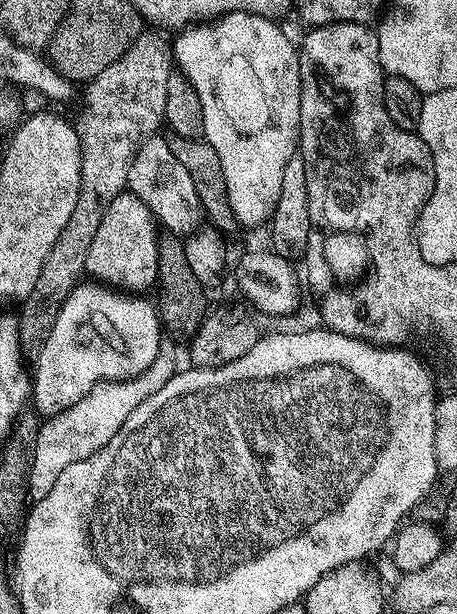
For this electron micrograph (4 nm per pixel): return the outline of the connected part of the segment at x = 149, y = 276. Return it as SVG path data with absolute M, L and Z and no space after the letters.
M131 193L114 197L106 213L102 213L98 233L94 233L94 242L90 244L90 253L86 253L84 270L101 285L124 293L144 293L148 286L157 282L157 238L157 220L153 219L151 209L144 202Z

